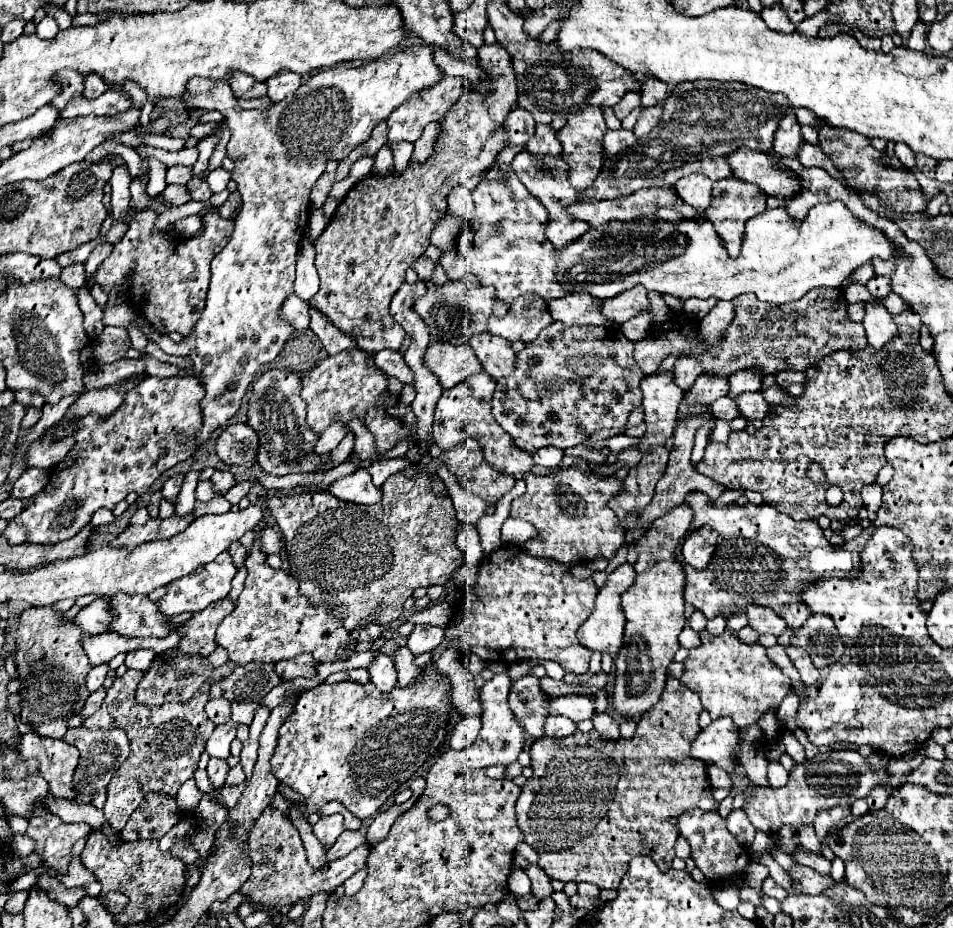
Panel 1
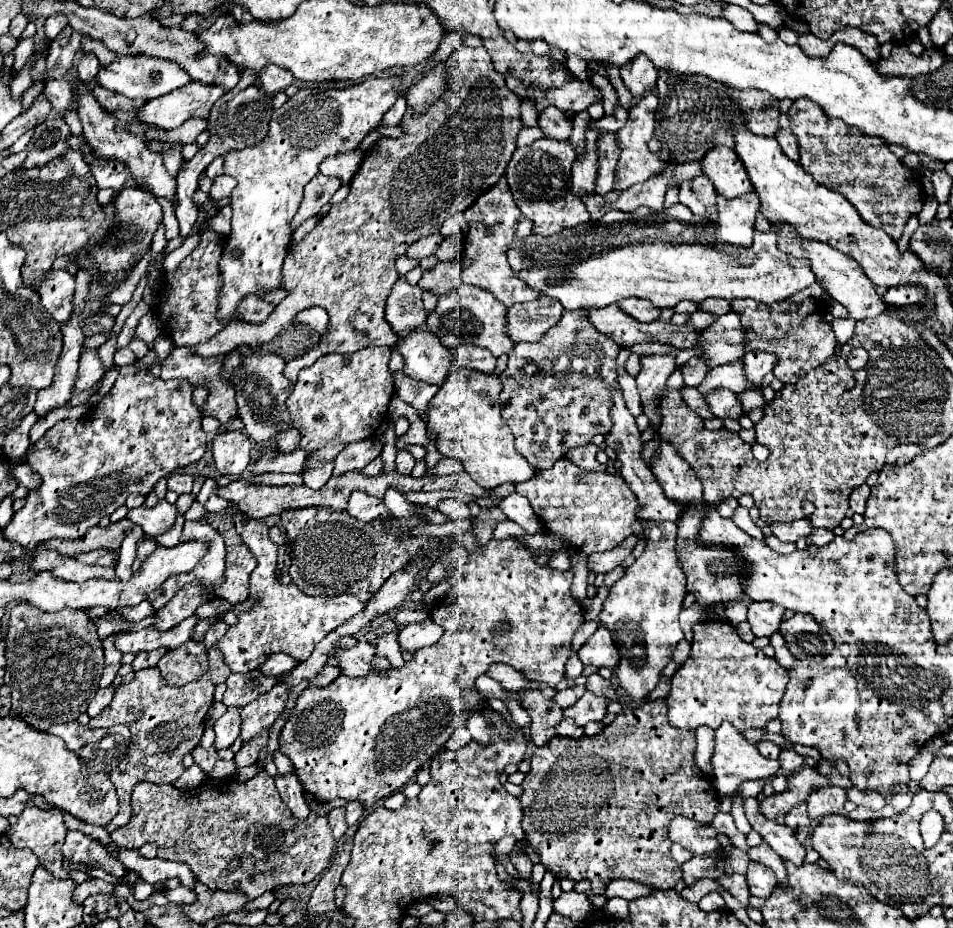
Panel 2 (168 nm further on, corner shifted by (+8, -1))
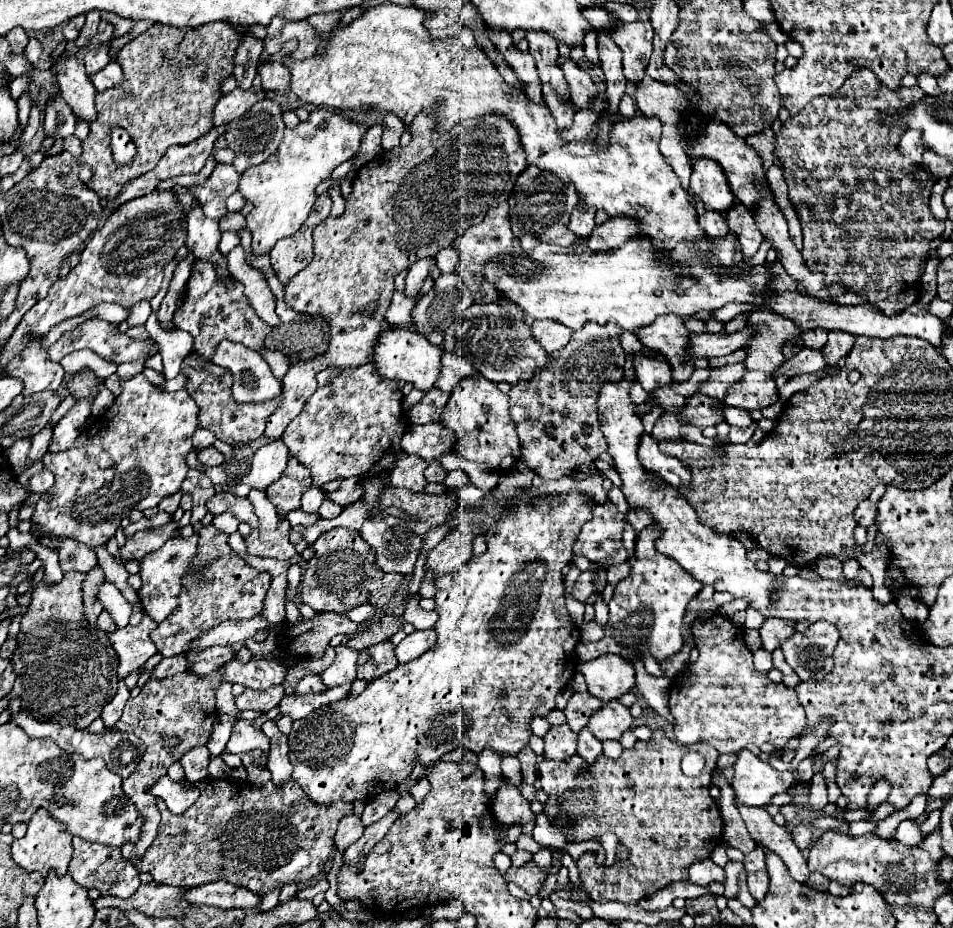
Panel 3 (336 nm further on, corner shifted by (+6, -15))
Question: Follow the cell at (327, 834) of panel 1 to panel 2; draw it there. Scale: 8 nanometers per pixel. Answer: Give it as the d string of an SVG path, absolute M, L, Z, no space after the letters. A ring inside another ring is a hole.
M342 807L340 809L332 809L330 813L328 813L328 825L330 825L330 829L332 829L332 837L334 839L340 839L344 833L346 833L346 821L344 821L344 811L342 811Z

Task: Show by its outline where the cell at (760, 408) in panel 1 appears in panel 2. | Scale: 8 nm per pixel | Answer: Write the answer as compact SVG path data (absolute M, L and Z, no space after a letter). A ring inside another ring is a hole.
M716 389L708 395L704 395L704 399L708 401L712 413L720 419L726 419L726 417L740 419L740 415L744 415L744 409L738 401L738 395L728 391L728 389Z

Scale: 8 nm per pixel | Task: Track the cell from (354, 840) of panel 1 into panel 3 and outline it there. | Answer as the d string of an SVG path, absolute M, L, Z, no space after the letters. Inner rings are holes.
M206 778L195 786L201 791L200 797L190 809L186 809L180 815L170 813L162 799L156 801L162 813L158 835L146 851L146 855L138 859L138 863L134 863L140 873L150 873L156 883L176 887L198 887L202 883L224 879L234 885L246 887L258 895L266 895L274 887L282 887L286 883L310 887L324 877L326 863L330 861L334 851L334 835L340 819L352 813L352 803L314 803L296 781L286 781L282 785L268 781L262 787L252 787L246 781Z

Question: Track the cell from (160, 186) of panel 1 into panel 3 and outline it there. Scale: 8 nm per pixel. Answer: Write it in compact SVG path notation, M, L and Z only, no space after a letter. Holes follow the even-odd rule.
M152 313L146 321L146 329L150 333L150 339L158 343L160 347L160 355L162 355L163 371L165 379L173 379L181 371L181 364L184 361L184 357L192 351L192 335L186 333L186 331L180 331L180 329L174 329L174 331L160 331L158 327L158 319L156 319L156 313Z

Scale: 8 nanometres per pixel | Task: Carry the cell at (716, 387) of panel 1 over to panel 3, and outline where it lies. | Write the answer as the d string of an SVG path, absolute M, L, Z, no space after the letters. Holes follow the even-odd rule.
M748 371L742 383L730 389L730 395L724 399L726 405L746 409L746 411L760 411L778 401L778 389L772 375L762 371Z

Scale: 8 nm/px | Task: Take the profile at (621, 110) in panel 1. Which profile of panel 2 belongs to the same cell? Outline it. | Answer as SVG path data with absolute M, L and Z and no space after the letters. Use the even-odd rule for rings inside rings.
M590 73L590 79L592 79L592 83L596 83L596 85L602 89L602 105L604 105L606 115L614 115L616 107L620 105L618 93L616 93L614 85L612 85L606 77L602 77L602 75L598 75L598 73Z

